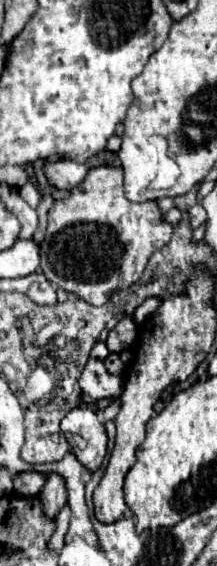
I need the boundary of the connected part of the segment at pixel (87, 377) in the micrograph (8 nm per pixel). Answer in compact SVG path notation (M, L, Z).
M90 357L82 375L80 375L80 387L84 395L90 395L94 401L98 399L114 399L122 395L122 379L116 375L110 375L100 359Z

